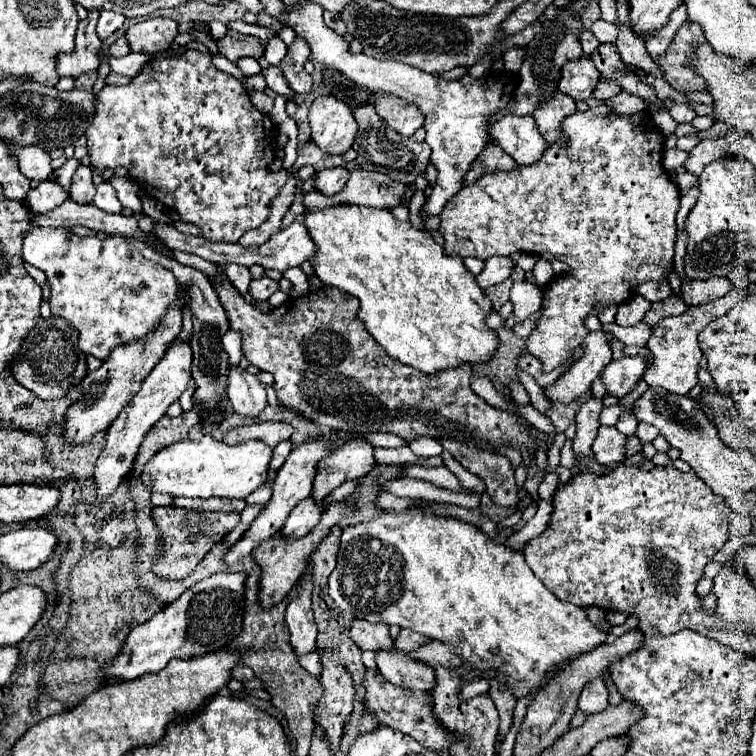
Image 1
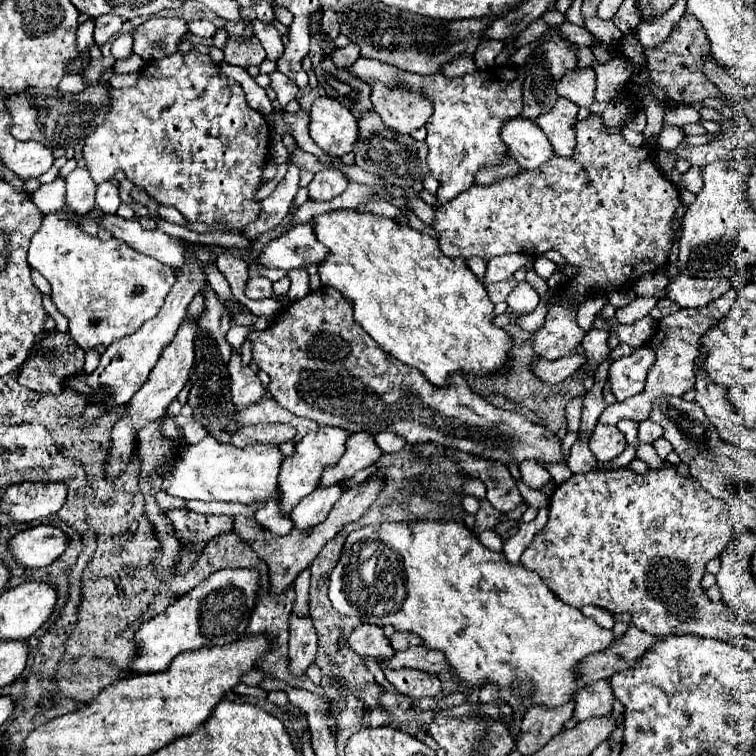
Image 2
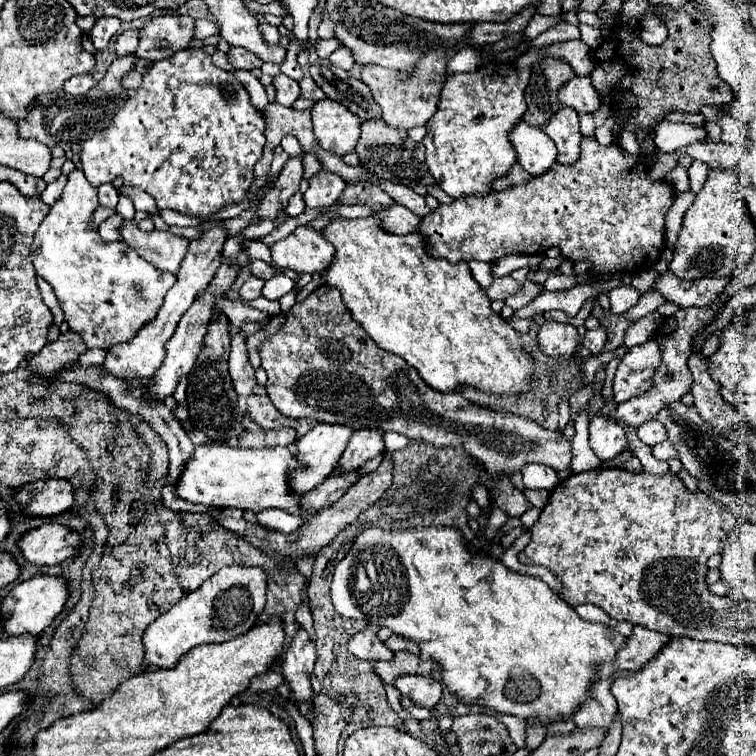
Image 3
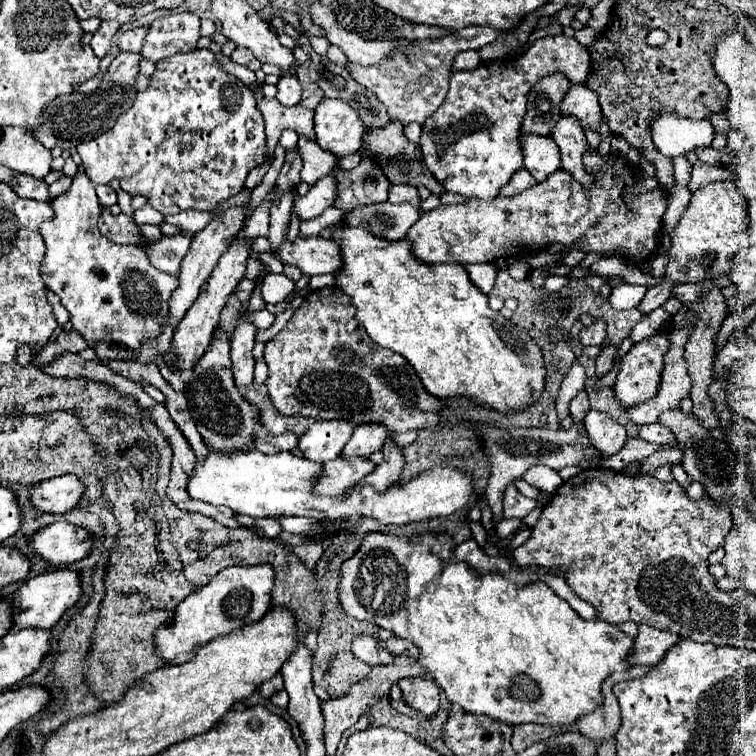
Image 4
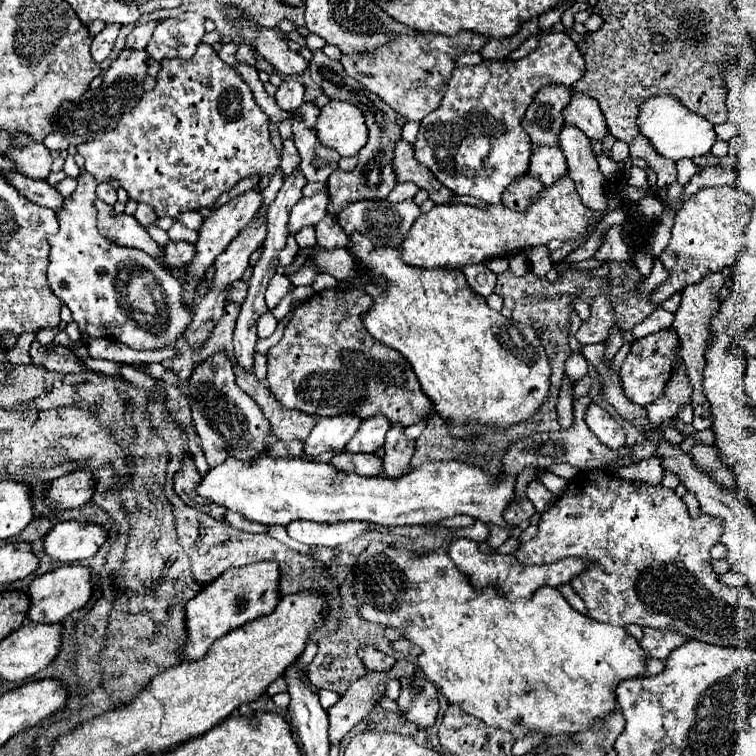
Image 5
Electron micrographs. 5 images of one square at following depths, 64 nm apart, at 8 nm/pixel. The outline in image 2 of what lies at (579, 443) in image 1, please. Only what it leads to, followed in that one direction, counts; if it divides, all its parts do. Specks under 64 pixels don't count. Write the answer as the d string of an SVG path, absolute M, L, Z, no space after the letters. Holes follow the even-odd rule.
M596 380L596 384L586 394L586 400L584 400L584 408L582 408L582 432L586 434L586 438L590 438L594 426L598 422L598 416L606 408L606 402L602 398L602 386L604 386L604 382Z

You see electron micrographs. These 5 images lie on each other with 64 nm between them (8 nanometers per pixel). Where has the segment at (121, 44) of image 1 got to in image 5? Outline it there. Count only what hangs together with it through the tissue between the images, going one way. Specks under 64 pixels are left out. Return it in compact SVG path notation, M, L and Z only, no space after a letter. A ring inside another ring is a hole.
M152 20L152 22L146 22L142 26L136 26L126 38L126 48L130 48L130 50L144 50L148 46L150 38L152 38L152 32L154 32L156 24L158 24L158 20Z

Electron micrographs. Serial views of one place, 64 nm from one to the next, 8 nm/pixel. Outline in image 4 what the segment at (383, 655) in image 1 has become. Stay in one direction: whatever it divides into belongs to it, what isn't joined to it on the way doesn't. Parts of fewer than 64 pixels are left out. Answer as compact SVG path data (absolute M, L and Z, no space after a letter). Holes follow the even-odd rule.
M402 678L398 682L402 690L402 700L406 706L416 710L422 718L432 718L438 712L440 688L428 678Z

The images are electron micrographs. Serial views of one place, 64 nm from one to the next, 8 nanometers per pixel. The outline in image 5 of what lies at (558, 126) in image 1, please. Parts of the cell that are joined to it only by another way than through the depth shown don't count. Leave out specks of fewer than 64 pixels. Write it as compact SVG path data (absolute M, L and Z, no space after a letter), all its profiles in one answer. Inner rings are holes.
M564 126L560 132L560 150L568 160L568 176L574 180L584 206L590 210L604 210L608 204L606 180L598 170L596 156L582 130L576 126Z

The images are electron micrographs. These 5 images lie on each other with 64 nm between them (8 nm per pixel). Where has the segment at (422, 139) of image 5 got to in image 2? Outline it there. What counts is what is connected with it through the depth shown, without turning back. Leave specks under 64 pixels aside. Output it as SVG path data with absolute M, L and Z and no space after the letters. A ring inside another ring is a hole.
M572 46L572 48L576 50L576 58L578 58L576 64L578 64L580 70L584 70L584 68L588 68L588 66L592 66L596 62L590 46ZM358 58L350 68L354 76L364 82L372 82L372 78L380 82L418 82L412 84L414 90L420 90L432 98L434 114L425 124L428 144L428 168L432 176L440 176L438 188L438 206L446 200L456 198L460 192L468 190L474 184L474 176L478 170L488 166L500 166L508 156L508 148L500 138L500 130L504 122L520 116L522 112L522 84L526 72L522 66L514 68L490 68L474 74L466 74L460 78L446 78L444 74L420 76L402 72L394 66L382 64L378 60Z

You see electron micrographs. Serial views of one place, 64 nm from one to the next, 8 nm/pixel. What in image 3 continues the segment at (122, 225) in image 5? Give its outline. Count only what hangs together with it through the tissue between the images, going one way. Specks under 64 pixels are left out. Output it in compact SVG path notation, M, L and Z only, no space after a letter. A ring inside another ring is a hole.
M114 214L114 216L106 218L106 220L98 226L98 232L100 232L100 236L102 236L104 240L108 240L108 242L112 242L112 240L122 240L122 236L120 236L122 224L124 224L122 216L120 216L120 214Z

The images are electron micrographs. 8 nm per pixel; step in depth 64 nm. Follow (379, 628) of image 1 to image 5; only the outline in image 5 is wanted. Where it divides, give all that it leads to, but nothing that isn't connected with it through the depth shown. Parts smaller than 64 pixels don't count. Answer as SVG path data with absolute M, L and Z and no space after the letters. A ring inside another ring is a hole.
M362 646L358 654L366 666L366 672L388 672L388 668L392 668L396 662L392 656L382 654L372 646Z

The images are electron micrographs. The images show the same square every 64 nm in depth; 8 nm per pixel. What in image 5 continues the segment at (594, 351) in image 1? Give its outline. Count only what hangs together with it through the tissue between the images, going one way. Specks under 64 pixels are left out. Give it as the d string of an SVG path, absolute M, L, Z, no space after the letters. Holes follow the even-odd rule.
M600 294L590 306L590 318L580 326L576 338L580 344L596 344L608 338L608 330L614 326L614 308L610 296Z

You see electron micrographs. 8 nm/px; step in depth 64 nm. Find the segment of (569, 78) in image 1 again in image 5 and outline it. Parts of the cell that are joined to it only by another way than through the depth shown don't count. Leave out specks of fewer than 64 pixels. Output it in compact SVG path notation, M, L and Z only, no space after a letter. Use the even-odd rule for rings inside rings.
M574 94L570 104L564 108L564 124L580 128L584 136L598 142L602 142L604 134L608 132L604 114L598 108L598 102L584 94Z

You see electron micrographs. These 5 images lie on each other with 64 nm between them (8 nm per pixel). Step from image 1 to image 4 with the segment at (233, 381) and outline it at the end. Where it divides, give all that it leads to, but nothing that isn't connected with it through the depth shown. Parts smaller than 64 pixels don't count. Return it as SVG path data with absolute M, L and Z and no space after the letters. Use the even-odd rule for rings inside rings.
M242 316L234 328L232 340L230 340L230 358L232 358L232 372L236 386L242 388L254 380L254 356L252 348L256 344L256 332L258 328L248 320L248 316Z

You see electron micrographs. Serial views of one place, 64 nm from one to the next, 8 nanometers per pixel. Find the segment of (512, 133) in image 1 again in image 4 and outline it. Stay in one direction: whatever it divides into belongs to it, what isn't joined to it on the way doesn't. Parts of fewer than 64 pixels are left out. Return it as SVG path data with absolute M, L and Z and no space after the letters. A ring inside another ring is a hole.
M524 134L522 138L524 148L524 168L536 178L544 180L556 170L560 170L560 150L552 138Z

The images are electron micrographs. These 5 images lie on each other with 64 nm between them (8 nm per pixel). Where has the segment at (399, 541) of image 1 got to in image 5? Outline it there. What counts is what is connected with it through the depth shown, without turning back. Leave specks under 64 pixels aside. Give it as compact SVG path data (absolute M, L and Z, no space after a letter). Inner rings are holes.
M372 542L360 554L356 574L354 596L360 604L360 614L370 622L402 630L404 638L424 650L418 656L418 664L448 702L460 704L464 712L492 728L508 730L514 738L538 732L550 738L588 730L618 708L616 686L622 680L638 678L646 672L648 654L626 628L596 622L580 614L556 588L548 586L518 602L490 588L472 590L446 550L434 550L416 558L412 552Z

